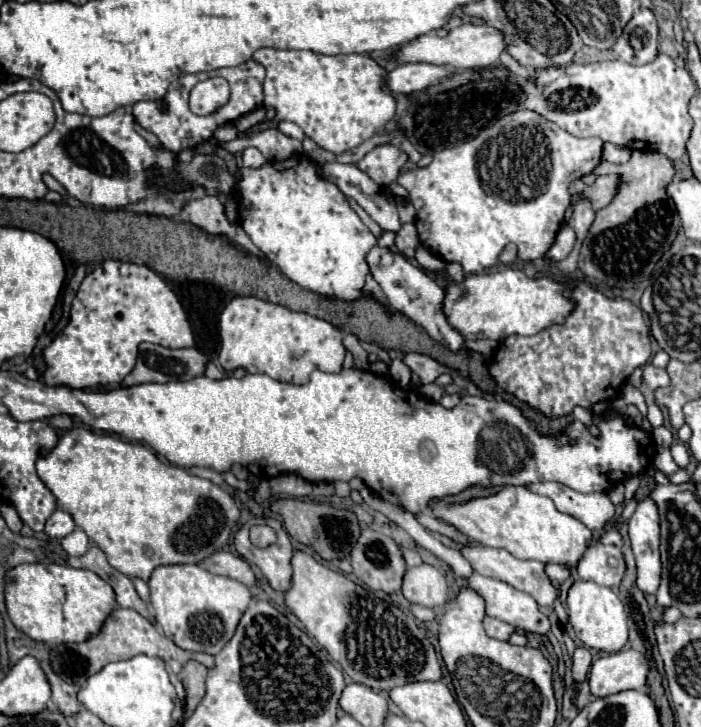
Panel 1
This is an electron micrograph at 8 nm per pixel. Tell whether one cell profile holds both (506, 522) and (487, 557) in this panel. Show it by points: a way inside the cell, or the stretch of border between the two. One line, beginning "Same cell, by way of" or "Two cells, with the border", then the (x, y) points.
Two cells, with the border (470, 542), (492, 548), (503, 548), (516, 556), (516, 558), (537, 560), (545, 565)

